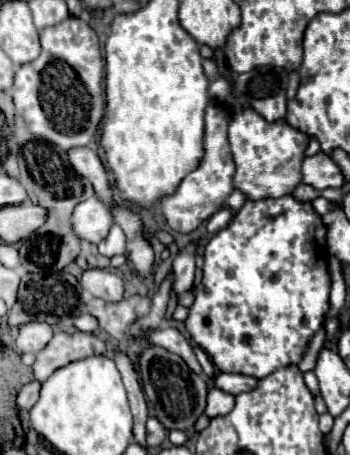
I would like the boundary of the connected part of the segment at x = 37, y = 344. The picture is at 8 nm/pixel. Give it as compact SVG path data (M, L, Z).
M32 321L32 323L26 323L20 327L20 333L16 337L16 347L22 353L38 353L50 343L52 335L54 335L54 331L48 323Z

